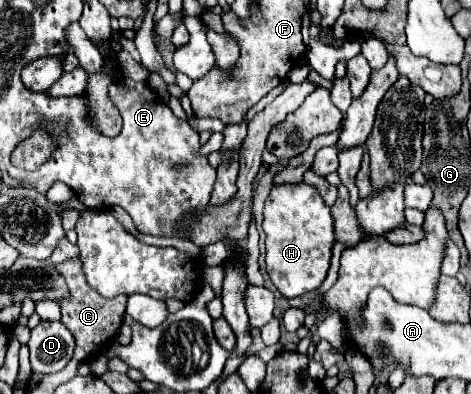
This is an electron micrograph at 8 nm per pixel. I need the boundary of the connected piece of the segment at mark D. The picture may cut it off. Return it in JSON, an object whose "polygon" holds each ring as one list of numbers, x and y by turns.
{"polygon":[[41,321,29,339,33,373,51,375,61,371,73,357,75,339,61,321]]}

